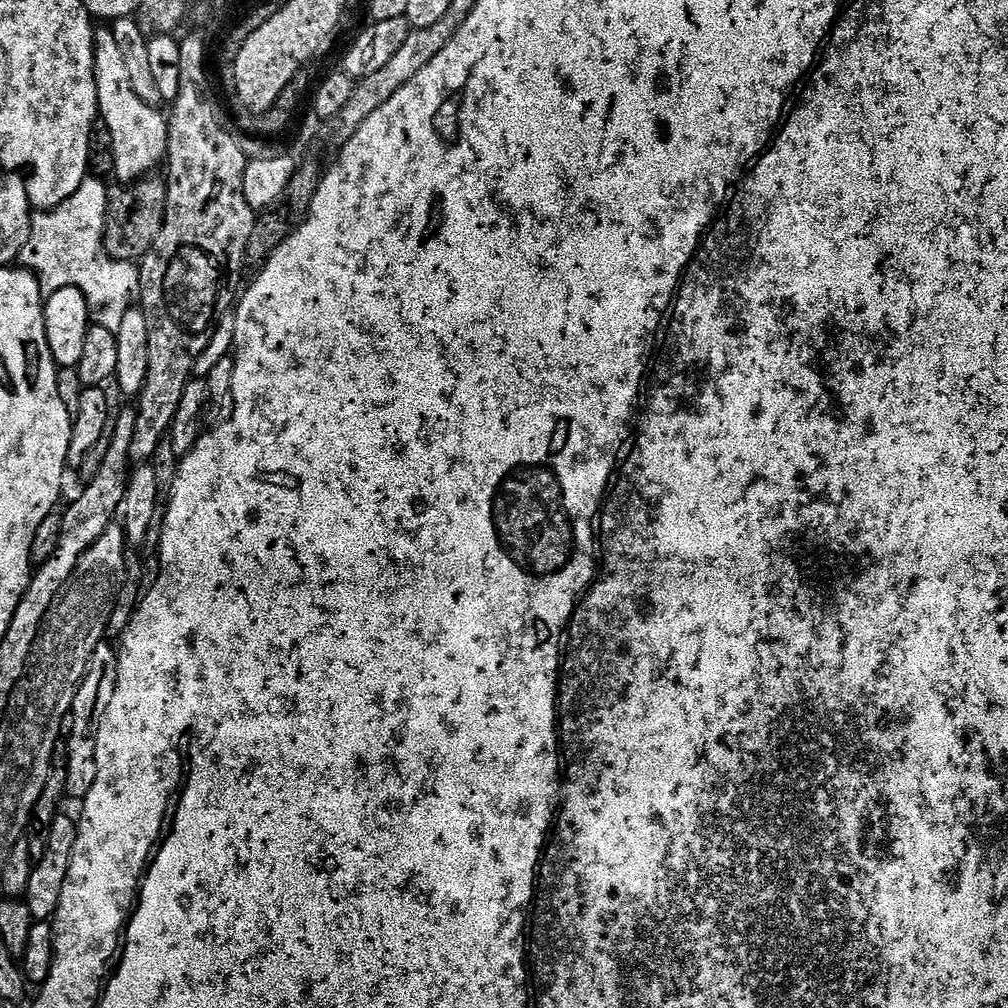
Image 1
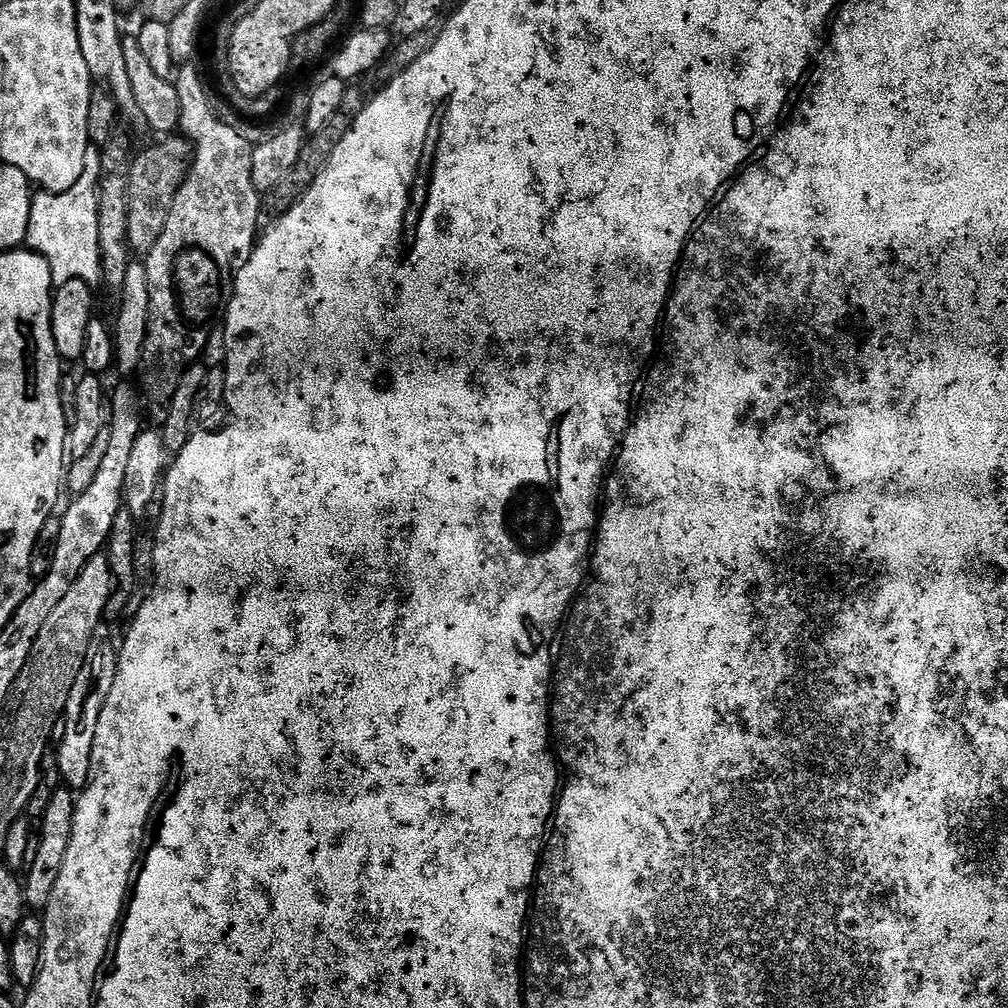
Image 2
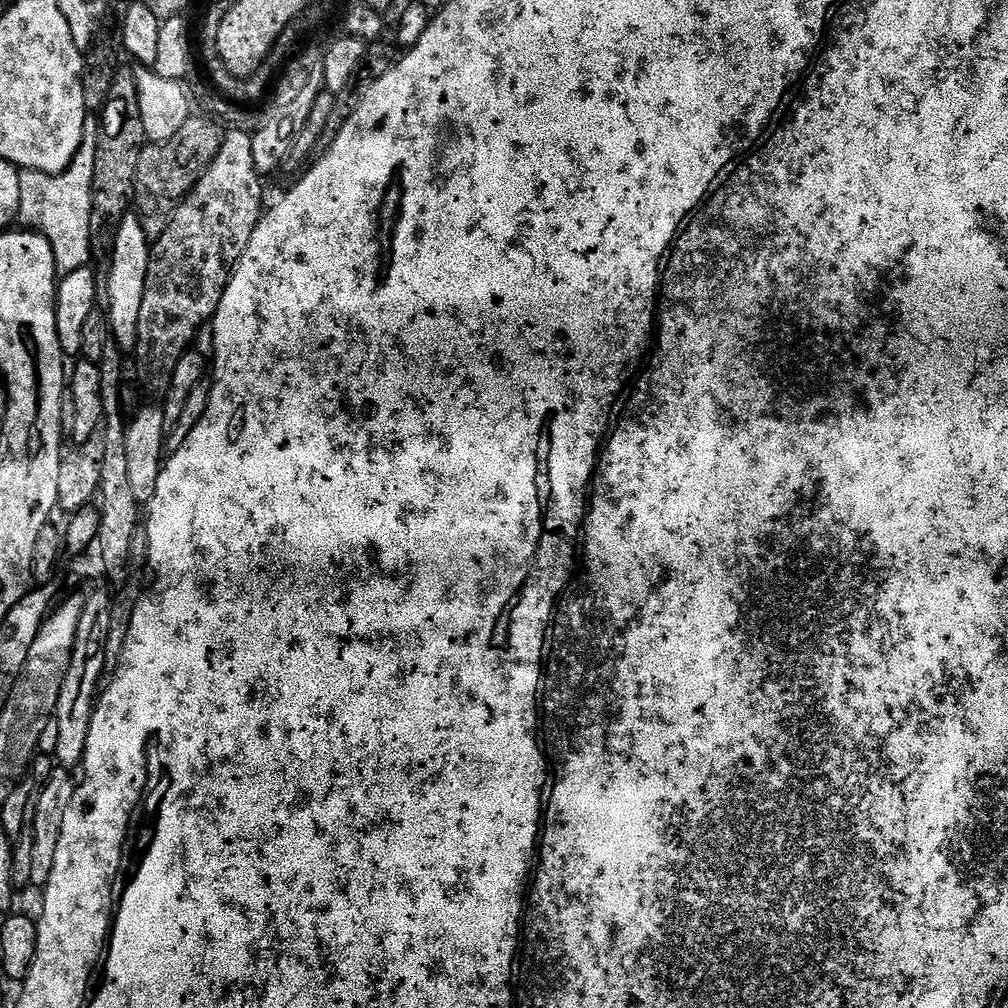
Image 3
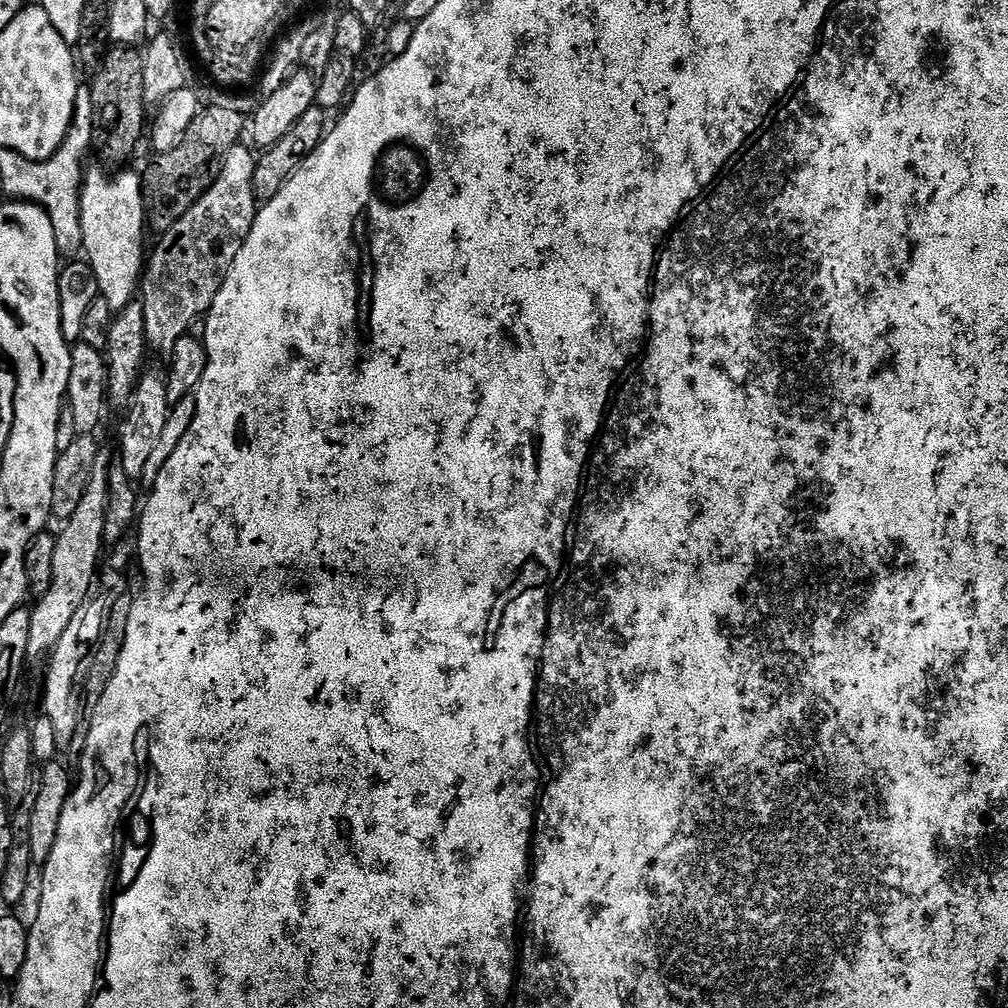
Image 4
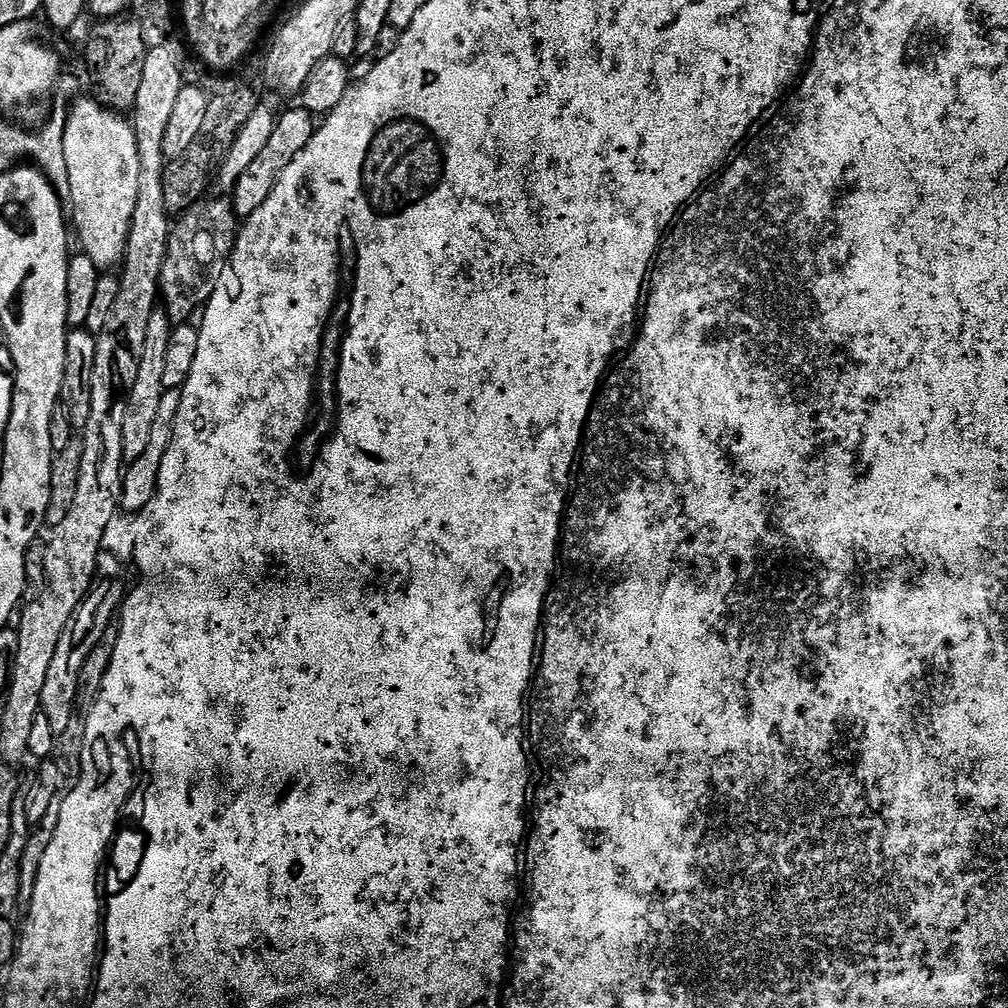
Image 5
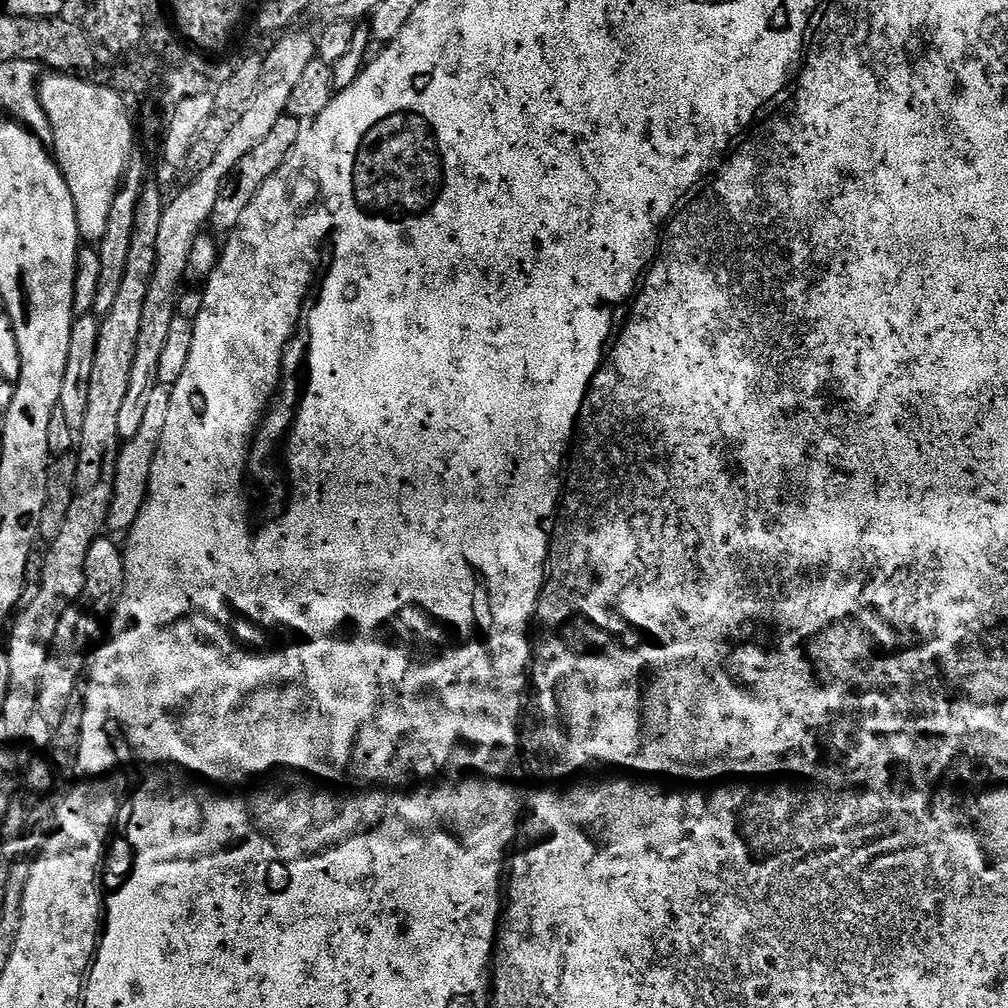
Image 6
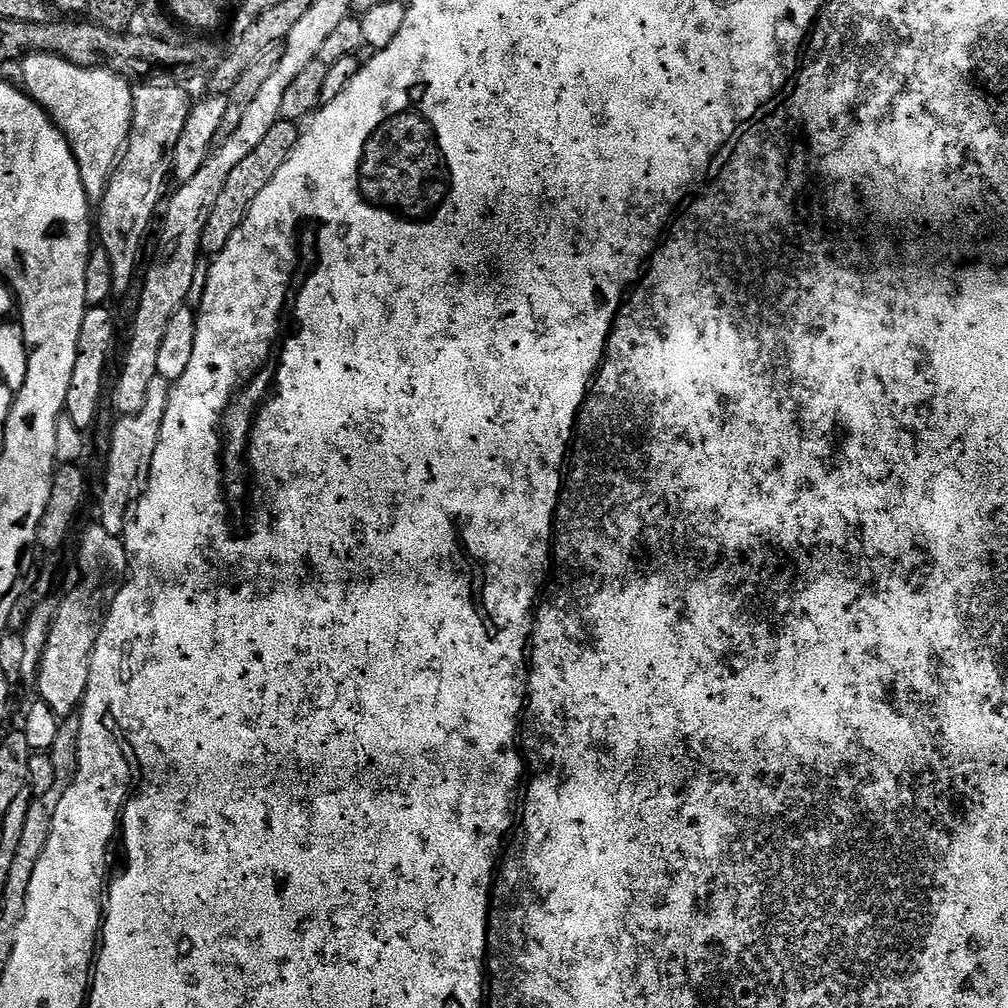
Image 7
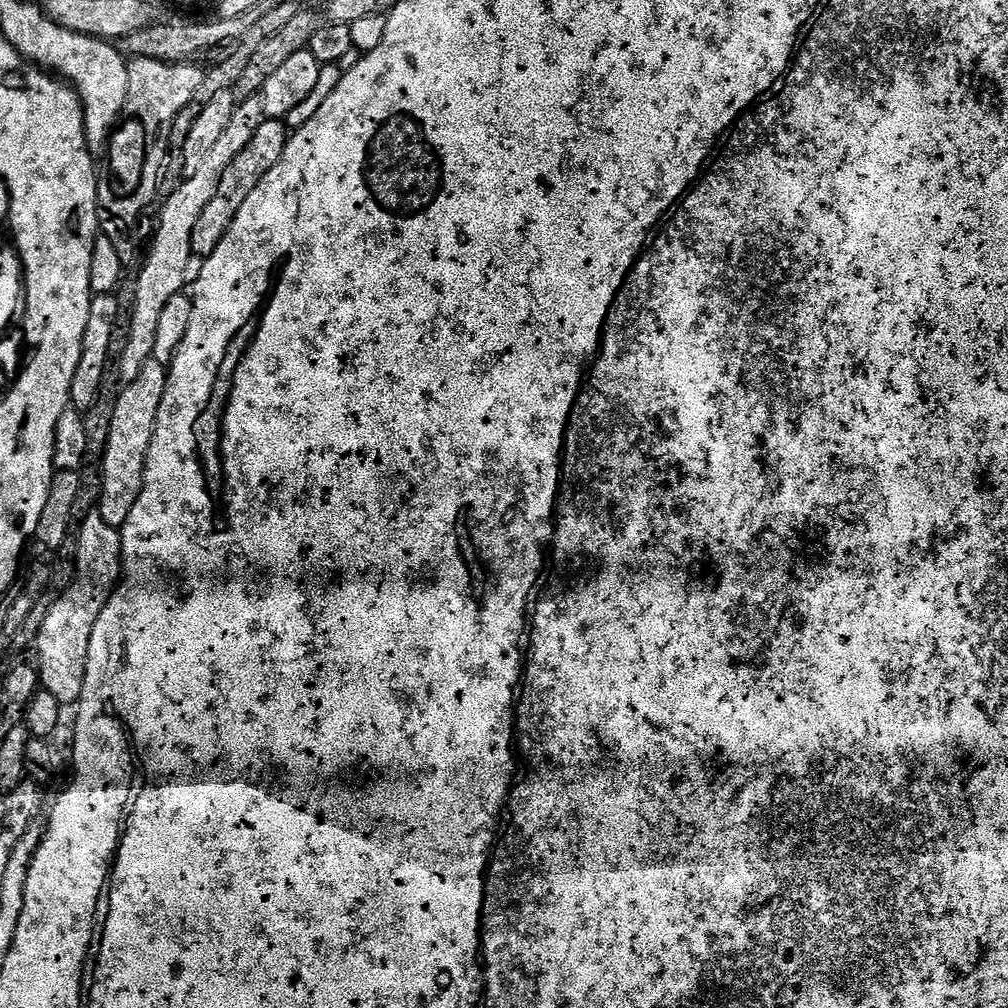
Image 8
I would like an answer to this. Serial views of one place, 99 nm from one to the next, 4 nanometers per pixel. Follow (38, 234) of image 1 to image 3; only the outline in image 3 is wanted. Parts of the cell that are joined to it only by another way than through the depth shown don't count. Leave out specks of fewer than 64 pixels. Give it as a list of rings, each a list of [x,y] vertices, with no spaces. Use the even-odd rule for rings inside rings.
[[[89,114],[83,124],[82,146],[79,147],[64,171],[58,174],[26,170],[20,172],[17,221],[21,227],[39,232],[50,242],[59,275],[87,267],[90,254],[92,255],[91,245],[94,235],[92,231],[92,186],[98,132],[99,119]]]

